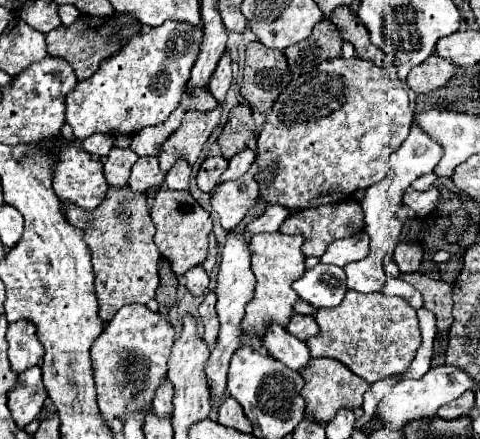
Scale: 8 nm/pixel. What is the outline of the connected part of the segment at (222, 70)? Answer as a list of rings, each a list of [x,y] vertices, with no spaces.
[[[225,51],[223,57],[221,57],[221,61],[217,63],[217,67],[213,71],[211,81],[209,81],[211,95],[217,101],[225,101],[225,93],[227,93],[231,81],[233,81],[233,77],[231,77],[231,55],[229,55],[229,51]]]

